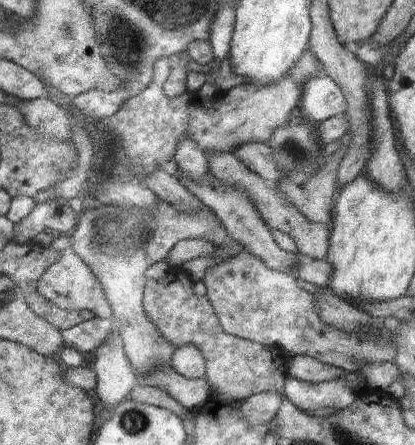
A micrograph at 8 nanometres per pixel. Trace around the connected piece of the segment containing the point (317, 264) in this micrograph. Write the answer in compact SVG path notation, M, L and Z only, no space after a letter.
M297 253L297 261L288 273L299 282L307 282L311 285L327 288L335 273L335 268L332 263L329 263L328 259L312 259L304 254Z

